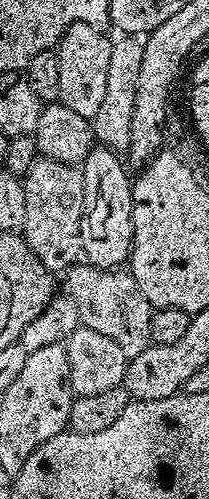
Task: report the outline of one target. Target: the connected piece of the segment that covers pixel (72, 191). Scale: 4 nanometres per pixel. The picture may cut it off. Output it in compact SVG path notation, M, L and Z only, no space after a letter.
M40 156L23 177L25 227L21 231L41 263L52 271L66 271L84 256L83 219L89 208L89 186L84 170L57 159Z

